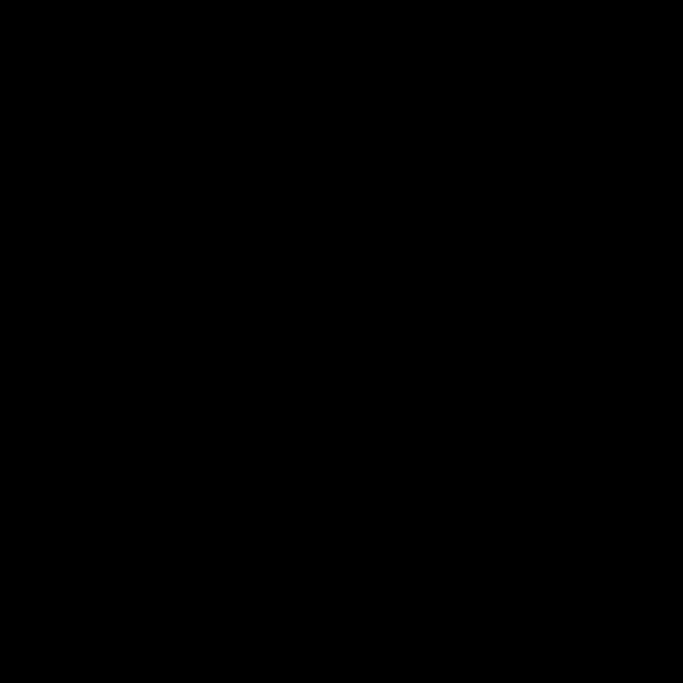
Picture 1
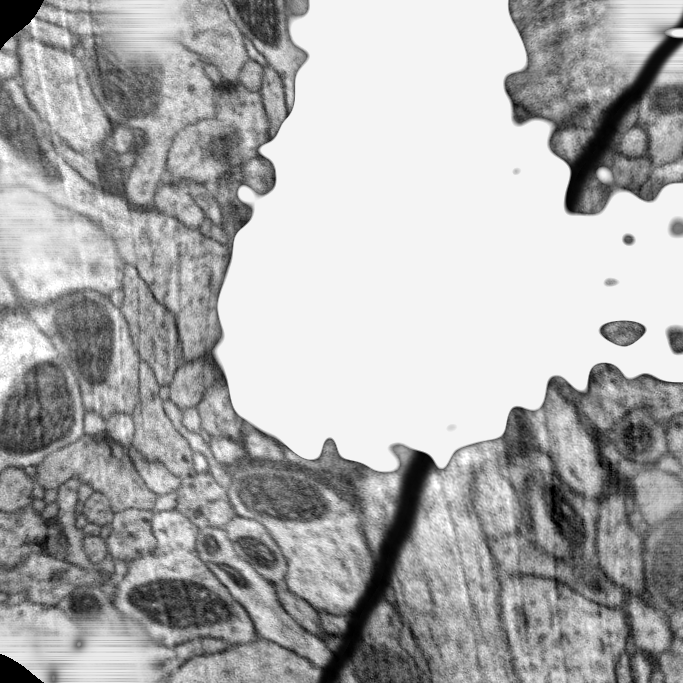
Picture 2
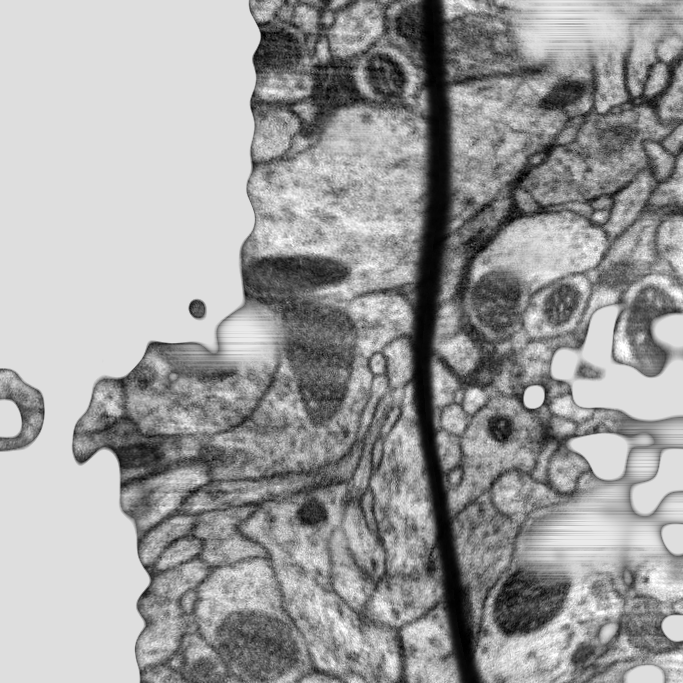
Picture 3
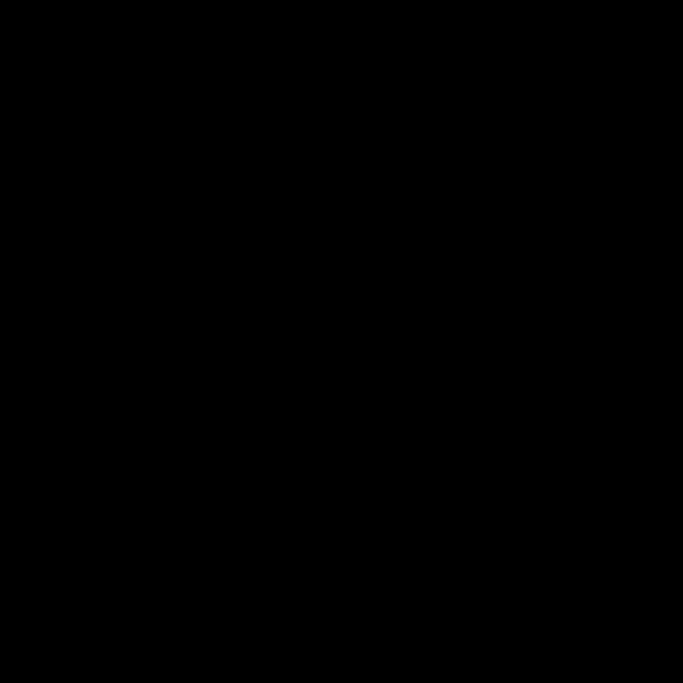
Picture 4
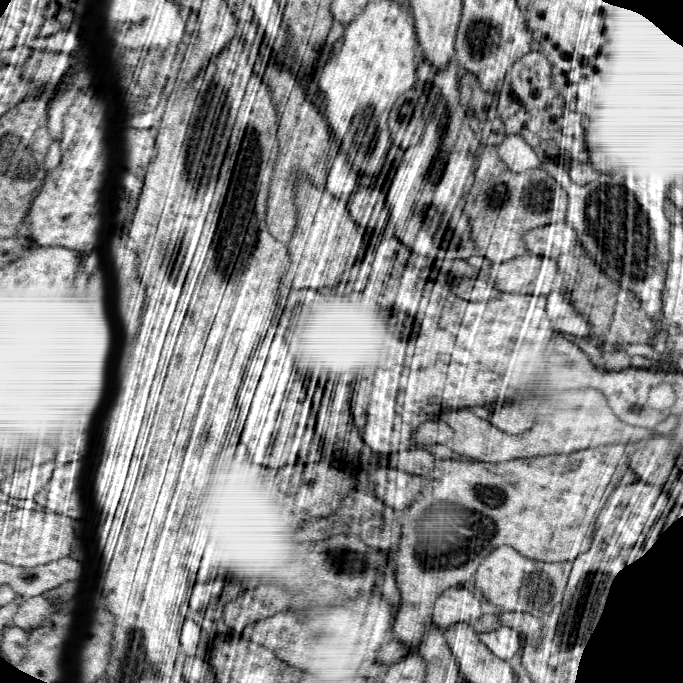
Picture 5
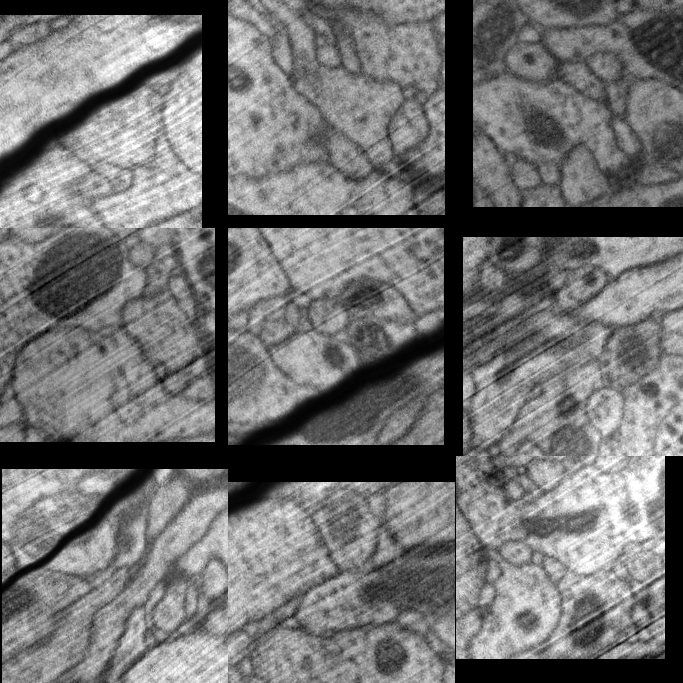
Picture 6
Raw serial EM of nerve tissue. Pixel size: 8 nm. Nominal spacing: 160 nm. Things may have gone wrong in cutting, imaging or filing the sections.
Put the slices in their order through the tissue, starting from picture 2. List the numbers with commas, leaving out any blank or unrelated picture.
2, 3, 5, 6

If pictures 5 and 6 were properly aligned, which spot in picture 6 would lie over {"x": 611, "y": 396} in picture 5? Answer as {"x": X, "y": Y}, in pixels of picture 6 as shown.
{"x": 400, "y": 109}

